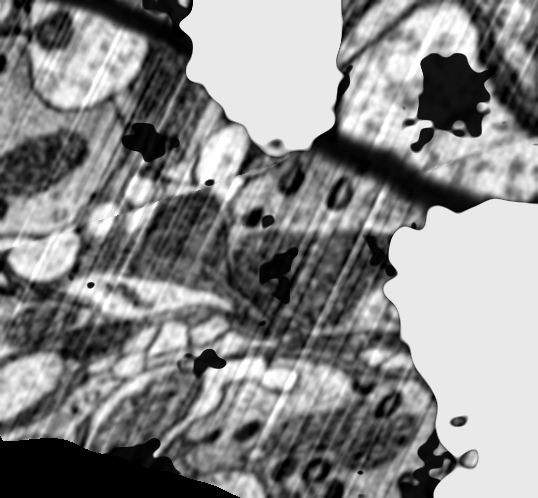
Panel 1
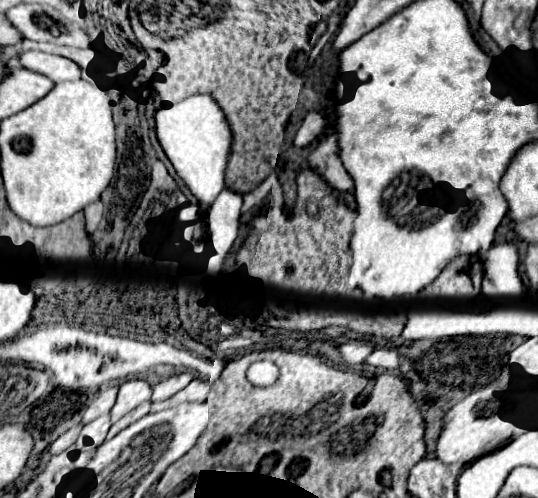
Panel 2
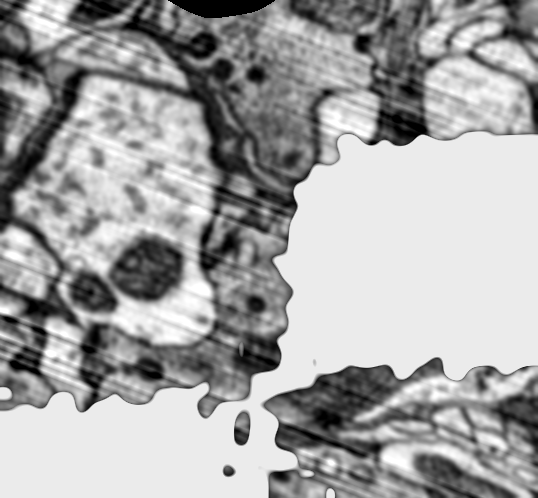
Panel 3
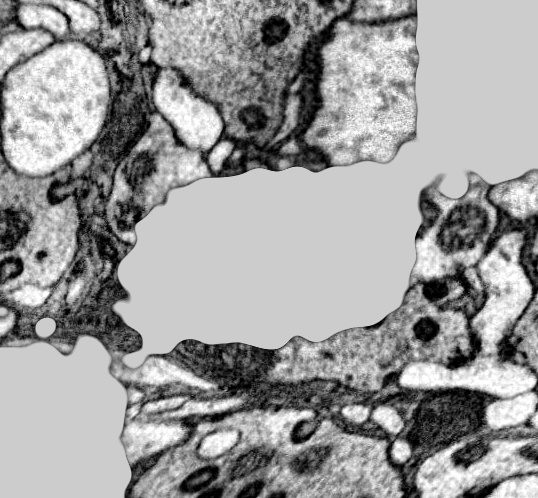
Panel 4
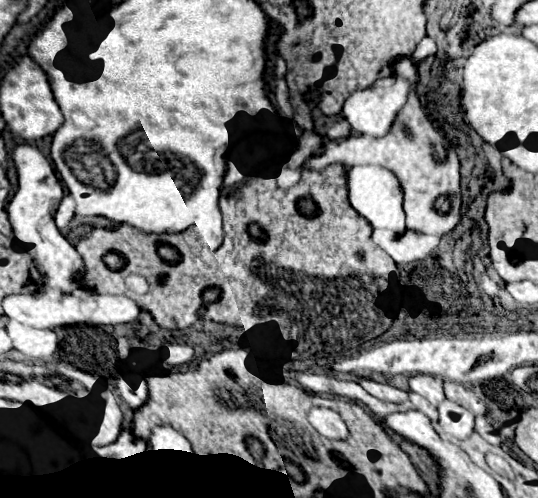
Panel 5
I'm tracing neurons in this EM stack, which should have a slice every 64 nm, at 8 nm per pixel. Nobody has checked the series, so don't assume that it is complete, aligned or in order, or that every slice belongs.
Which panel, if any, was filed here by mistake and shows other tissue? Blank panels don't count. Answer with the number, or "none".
none

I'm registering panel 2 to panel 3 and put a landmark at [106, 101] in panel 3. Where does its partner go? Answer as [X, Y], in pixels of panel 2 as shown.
[427, 31]

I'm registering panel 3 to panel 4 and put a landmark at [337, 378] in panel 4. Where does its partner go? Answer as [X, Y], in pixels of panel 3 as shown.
[240, 426]

